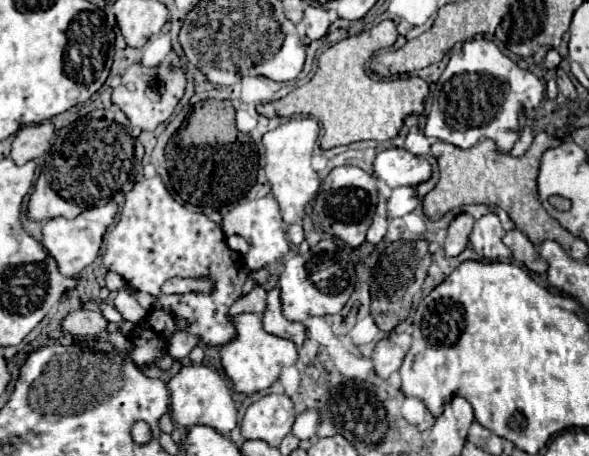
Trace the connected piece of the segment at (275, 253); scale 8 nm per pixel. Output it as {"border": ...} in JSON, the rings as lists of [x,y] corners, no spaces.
{"border":[[[264,196],[264,198],[256,198],[256,200],[241,199],[231,204],[228,212],[224,214],[220,226],[224,230],[224,236],[238,234],[238,236],[246,238],[246,242],[250,244],[248,258],[246,258],[248,270],[258,270],[258,268],[282,258],[288,252],[286,230],[284,230],[284,222],[282,222],[278,202],[274,200],[274,196]]]}

